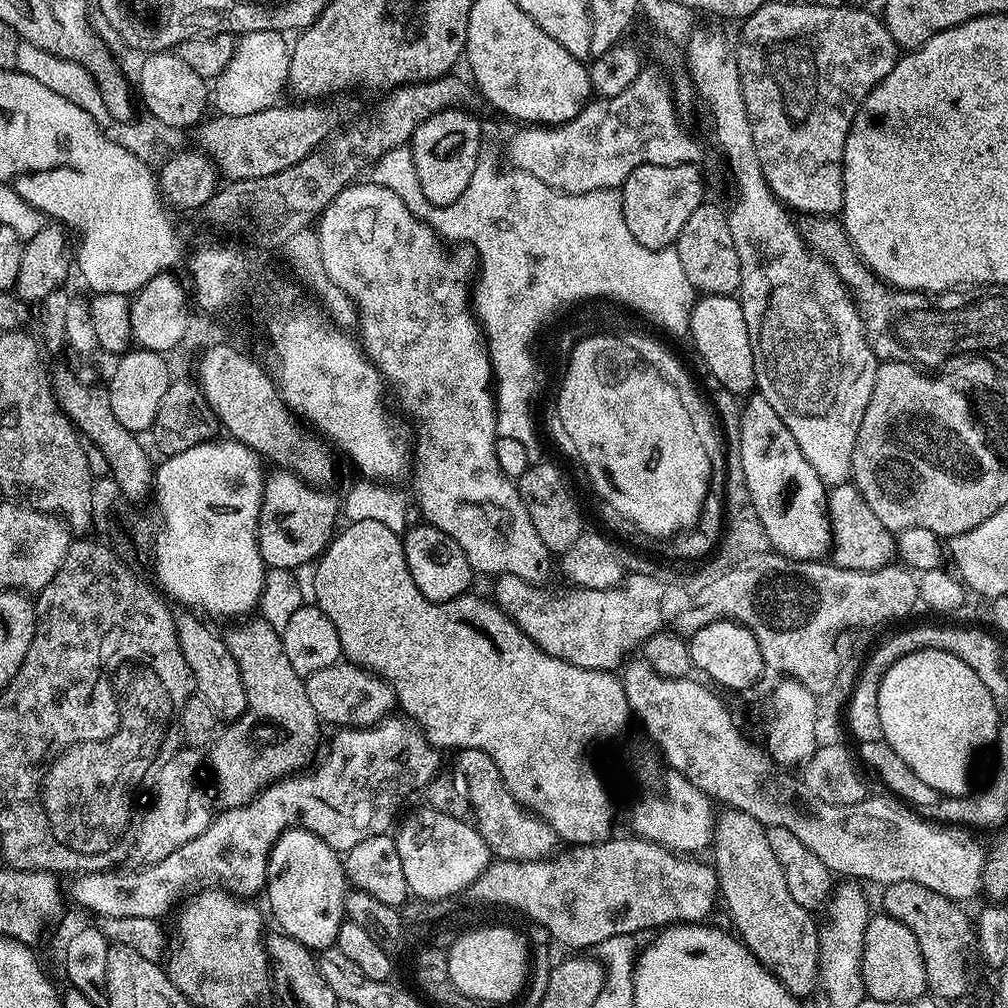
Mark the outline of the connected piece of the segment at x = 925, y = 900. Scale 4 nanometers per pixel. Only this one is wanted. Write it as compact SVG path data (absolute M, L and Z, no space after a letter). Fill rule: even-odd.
M899 880L883 889L883 911L902 922L906 930L918 938L922 950L922 962L928 979L928 992L941 1001L955 1002L969 994L972 976L968 973L968 959L976 948L976 933L973 921L963 912L961 905L947 896L938 894L917 880ZM941 996L941 997L940 997Z

